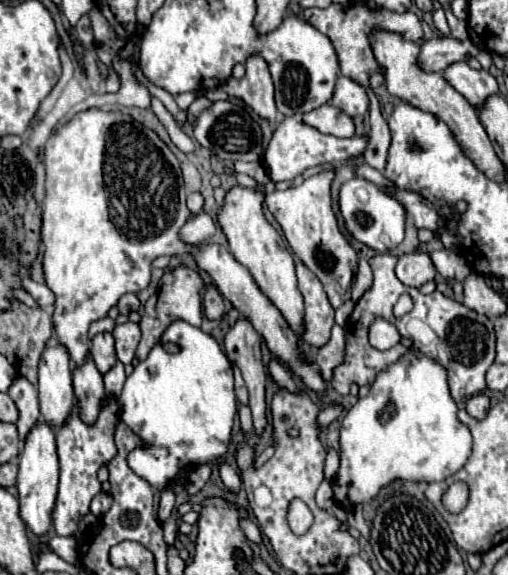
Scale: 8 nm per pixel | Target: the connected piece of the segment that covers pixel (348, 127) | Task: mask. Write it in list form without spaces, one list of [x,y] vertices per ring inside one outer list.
[[[324,104],[320,108],[306,112],[304,122],[324,134],[332,134],[338,138],[352,138],[356,134],[352,118],[342,114],[342,110],[338,110],[332,104]]]

